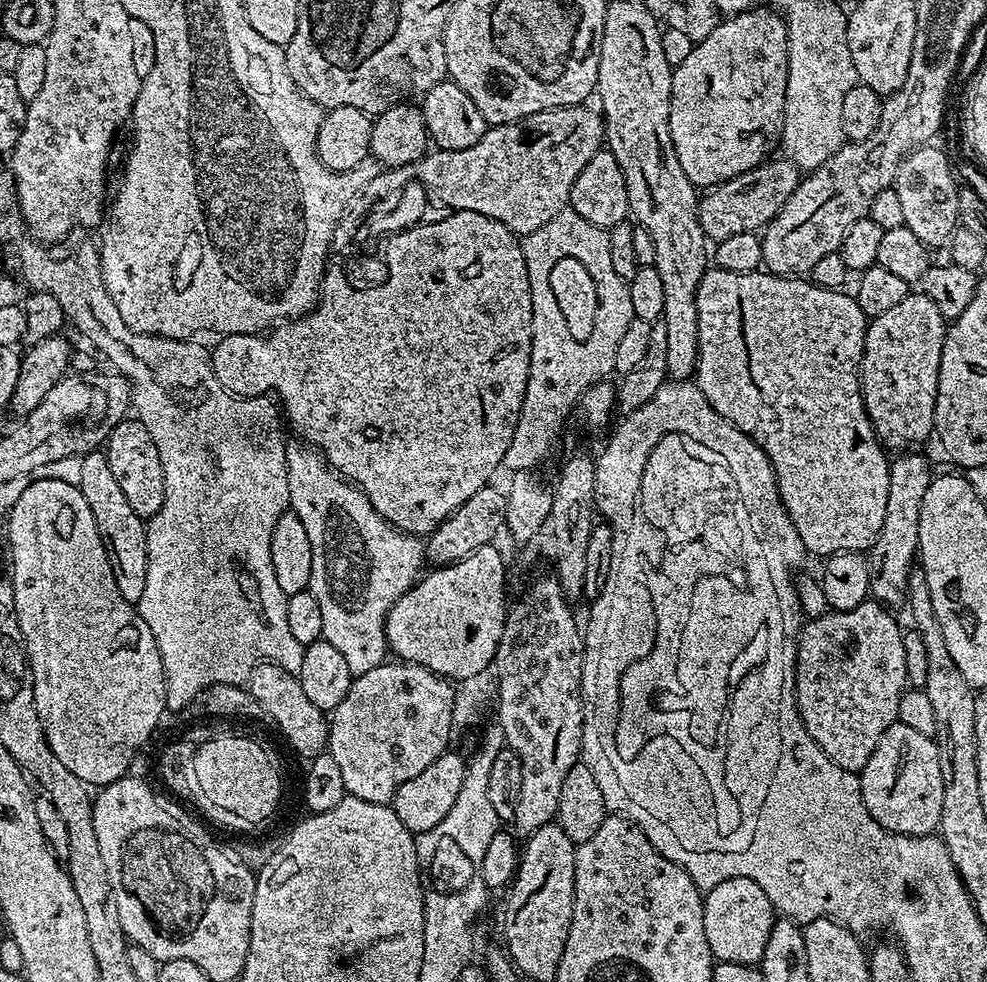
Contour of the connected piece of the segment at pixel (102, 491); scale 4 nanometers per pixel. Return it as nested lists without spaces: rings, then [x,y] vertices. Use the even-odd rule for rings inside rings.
[[[97,450],[80,456],[82,471],[79,490],[82,498],[90,506],[90,514],[94,514],[94,522],[98,526],[98,534],[102,538],[102,546],[106,546],[106,554],[112,563],[112,569],[118,582],[118,590],[126,602],[139,605],[142,589],[146,587],[146,566],[148,565],[148,547],[145,521],[134,514],[130,502],[126,502],[126,494],[118,487],[114,473],[110,471],[107,451]]]

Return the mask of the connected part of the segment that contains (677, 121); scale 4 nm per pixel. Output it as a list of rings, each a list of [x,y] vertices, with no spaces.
[[[767,7],[758,8],[721,19],[719,26],[693,47],[686,62],[673,67],[670,134],[682,170],[697,186],[715,186],[758,167],[769,159],[768,151],[781,139],[788,81],[788,27],[783,16]]]

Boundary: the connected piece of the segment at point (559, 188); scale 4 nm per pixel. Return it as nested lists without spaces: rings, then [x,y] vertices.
[[[587,103],[572,104],[535,112],[523,120],[491,125],[474,146],[464,150],[435,149],[425,153],[416,162],[418,181],[429,195],[436,196],[448,206],[447,209],[486,214],[502,222],[516,235],[525,237],[569,207],[574,182],[586,163],[601,151],[606,140],[606,120],[603,113],[594,108]]]

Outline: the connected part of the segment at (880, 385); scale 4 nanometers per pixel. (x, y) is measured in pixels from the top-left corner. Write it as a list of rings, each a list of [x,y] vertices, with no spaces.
[[[910,294],[898,306],[871,317],[864,343],[862,391],[864,409],[885,449],[908,450],[933,435],[945,331],[946,317],[923,294]]]

